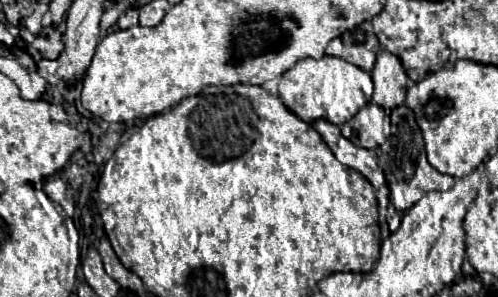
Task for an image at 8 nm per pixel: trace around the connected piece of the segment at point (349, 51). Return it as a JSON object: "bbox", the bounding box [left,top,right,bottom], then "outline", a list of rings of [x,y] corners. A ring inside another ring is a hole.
{"bbox":[325,25,381,71],"outline":[[[363,25],[359,29],[347,31],[341,37],[335,37],[327,45],[325,53],[341,57],[341,59],[345,59],[345,61],[349,61],[349,63],[353,63],[361,69],[371,71],[381,47],[379,47],[379,41],[377,41],[375,33],[369,27],[371,25]]]}

